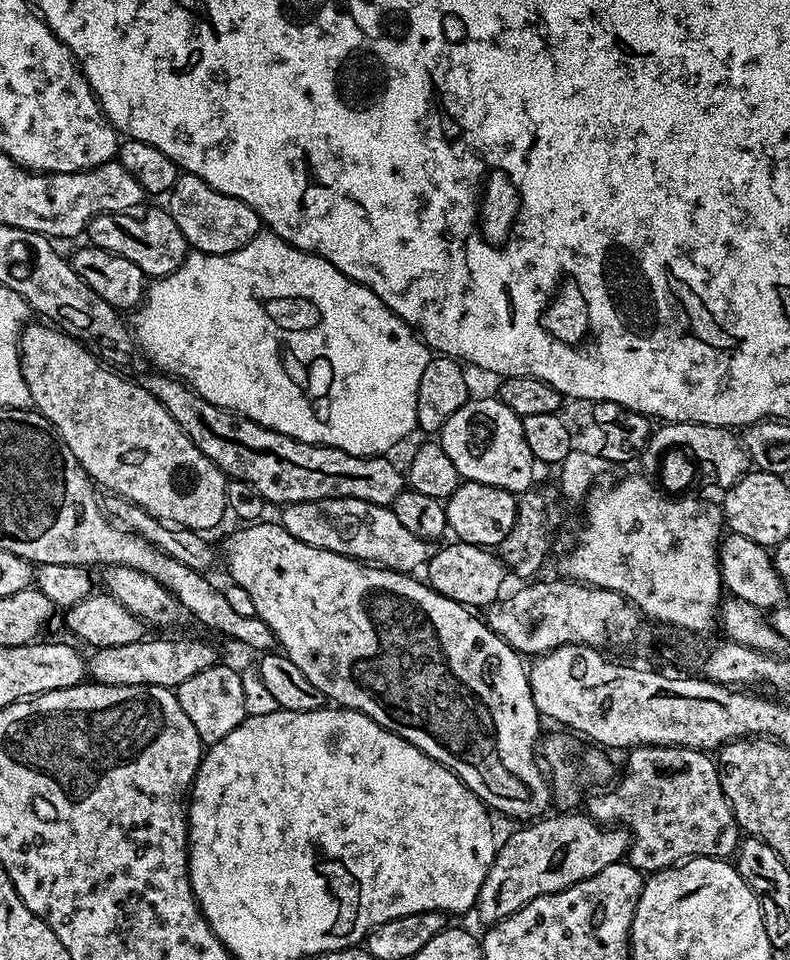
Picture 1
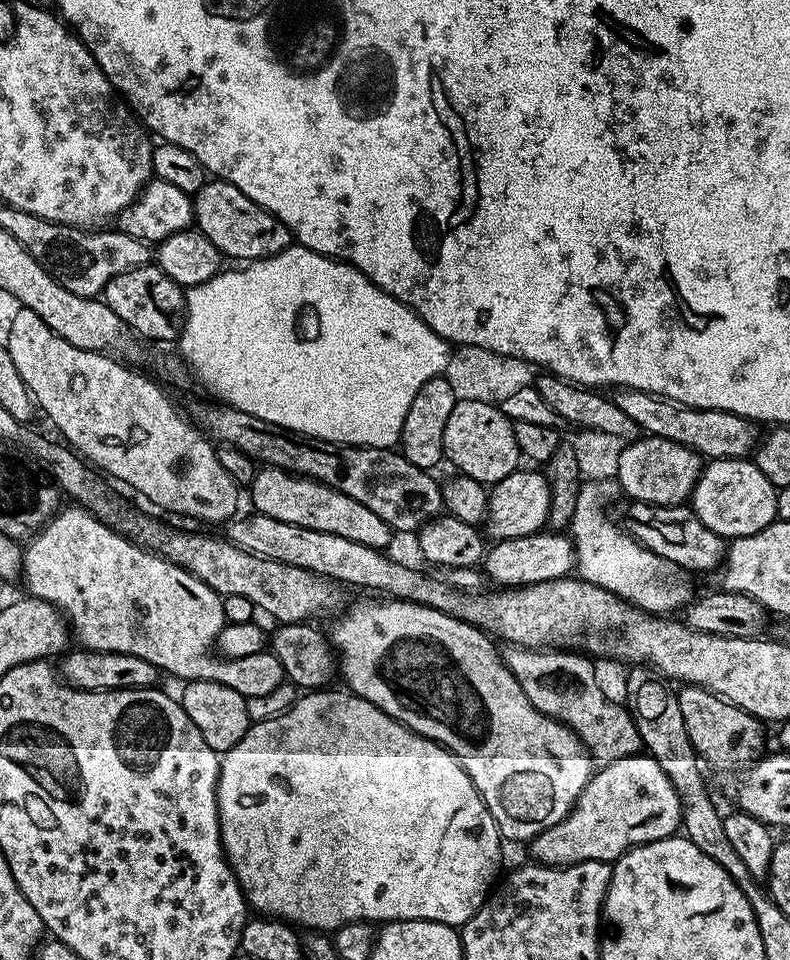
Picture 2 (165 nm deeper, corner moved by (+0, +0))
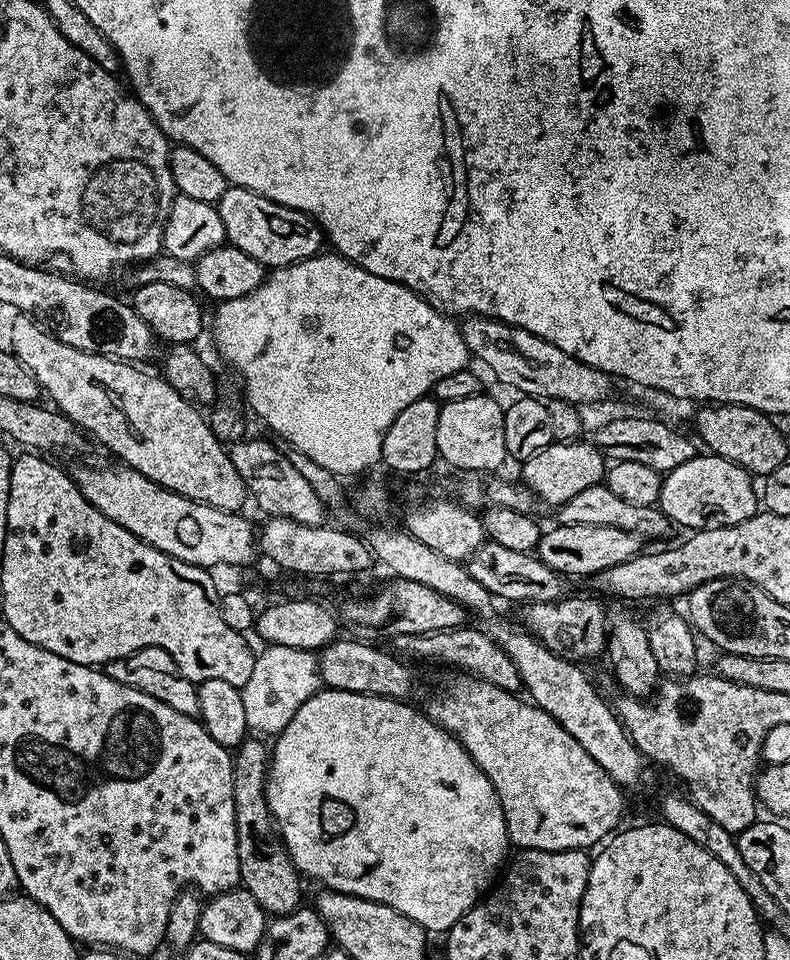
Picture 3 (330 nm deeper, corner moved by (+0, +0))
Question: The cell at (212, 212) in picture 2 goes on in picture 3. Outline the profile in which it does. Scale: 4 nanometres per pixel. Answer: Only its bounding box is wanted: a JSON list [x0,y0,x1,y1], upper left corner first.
[215,186,326,269]

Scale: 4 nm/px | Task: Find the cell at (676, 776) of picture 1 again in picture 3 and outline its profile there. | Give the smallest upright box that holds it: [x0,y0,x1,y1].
[390,626,521,694]

